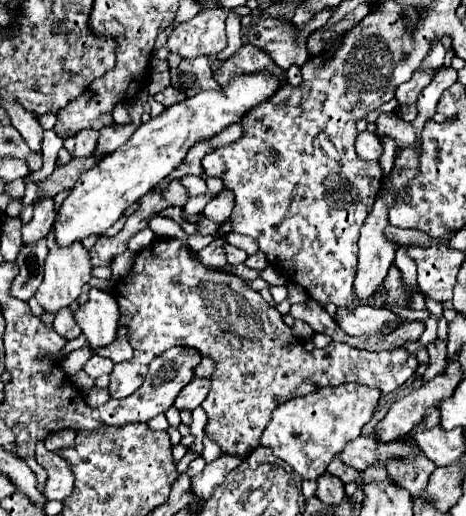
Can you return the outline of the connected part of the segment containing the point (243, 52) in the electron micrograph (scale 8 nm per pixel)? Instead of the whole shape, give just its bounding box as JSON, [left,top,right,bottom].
[213,46,287,88]

